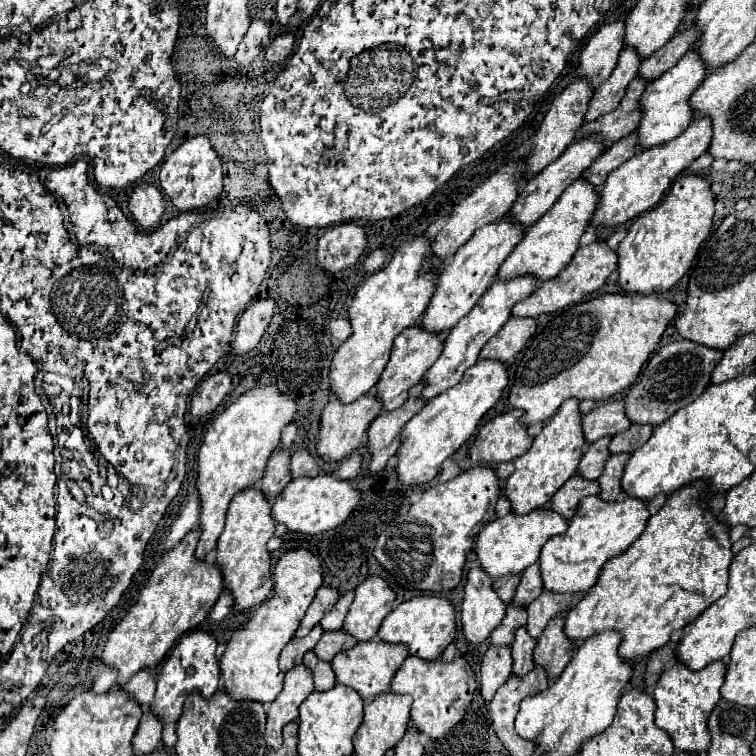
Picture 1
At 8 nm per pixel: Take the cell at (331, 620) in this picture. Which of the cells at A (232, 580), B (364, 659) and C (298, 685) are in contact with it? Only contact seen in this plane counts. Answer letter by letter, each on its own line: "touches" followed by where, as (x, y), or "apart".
A: apart
B: apart
C: apart

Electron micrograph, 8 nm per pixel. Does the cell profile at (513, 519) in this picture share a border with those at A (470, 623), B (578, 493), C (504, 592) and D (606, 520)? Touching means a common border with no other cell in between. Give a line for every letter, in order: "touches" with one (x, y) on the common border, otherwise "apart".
A: touches (486, 572)
B: touches (558, 512)
C: touches (506, 574)
D: touches (550, 538)

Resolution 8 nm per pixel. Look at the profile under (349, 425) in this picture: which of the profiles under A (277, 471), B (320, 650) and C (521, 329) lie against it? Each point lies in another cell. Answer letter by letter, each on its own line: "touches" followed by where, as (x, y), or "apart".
A: apart
B: apart
C: apart

